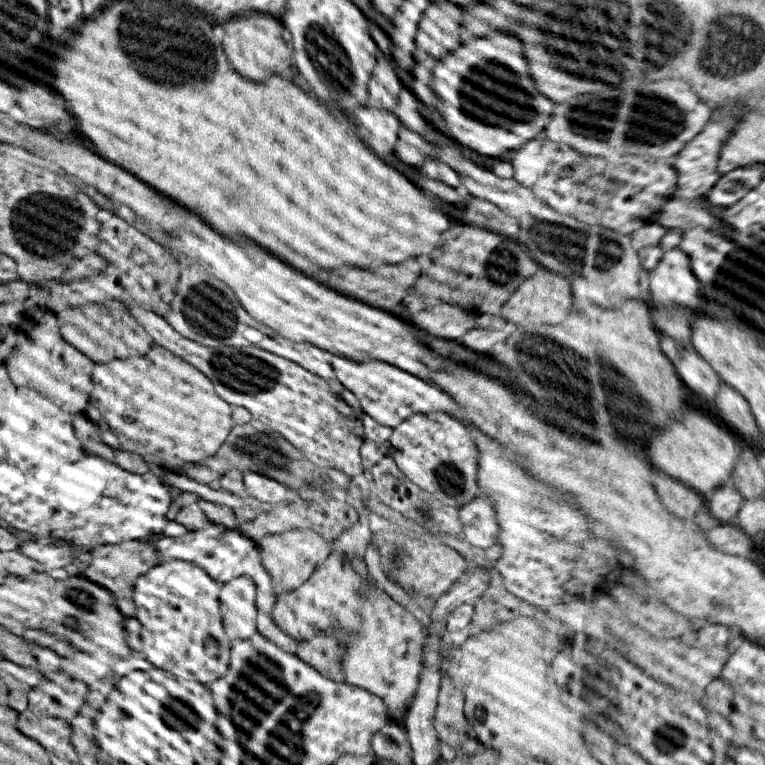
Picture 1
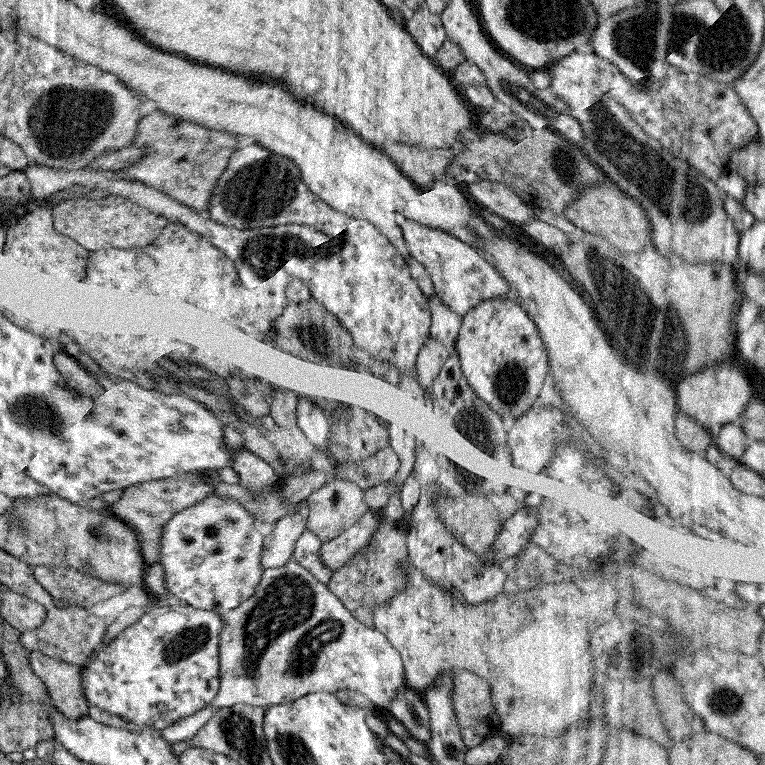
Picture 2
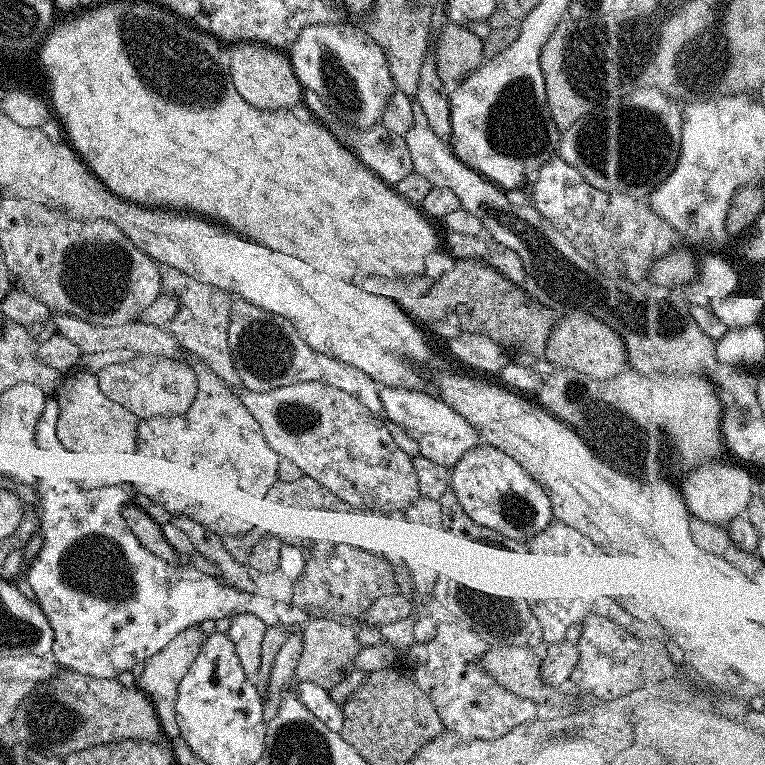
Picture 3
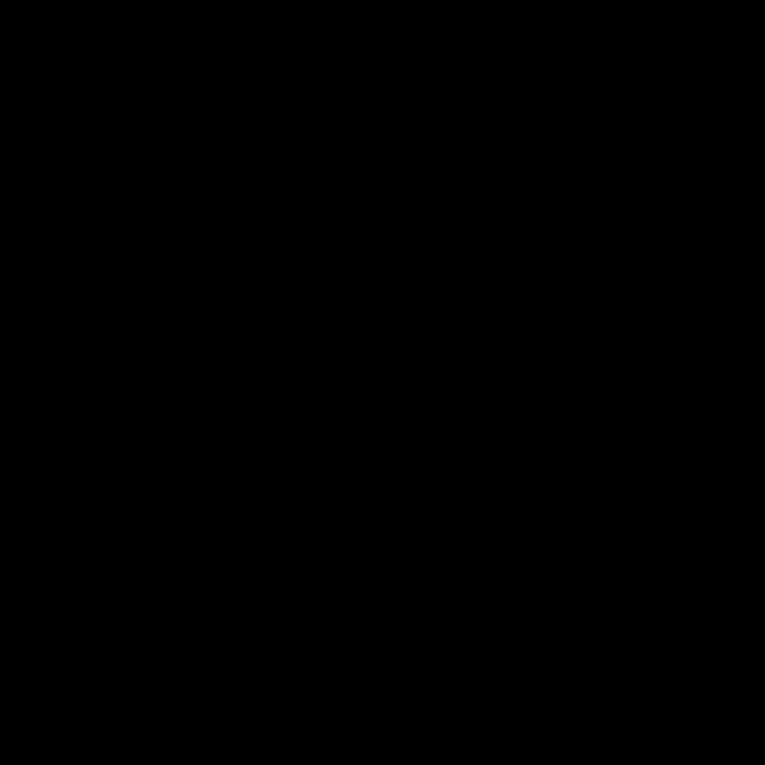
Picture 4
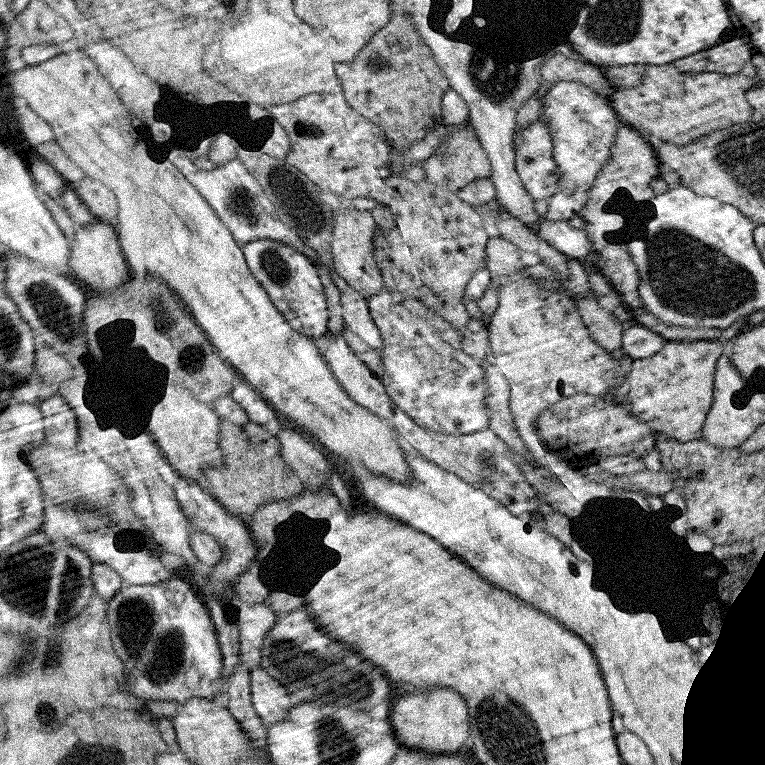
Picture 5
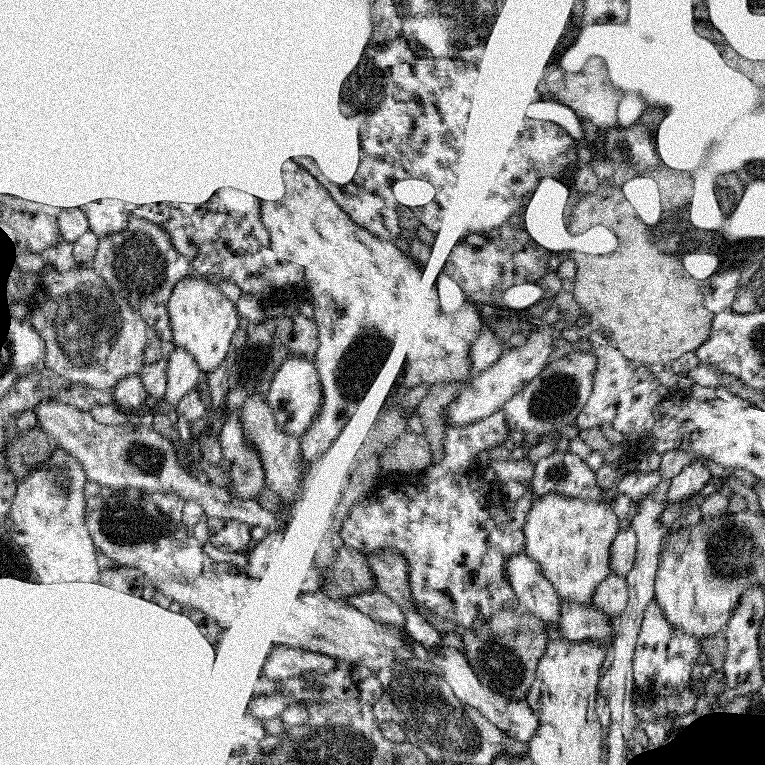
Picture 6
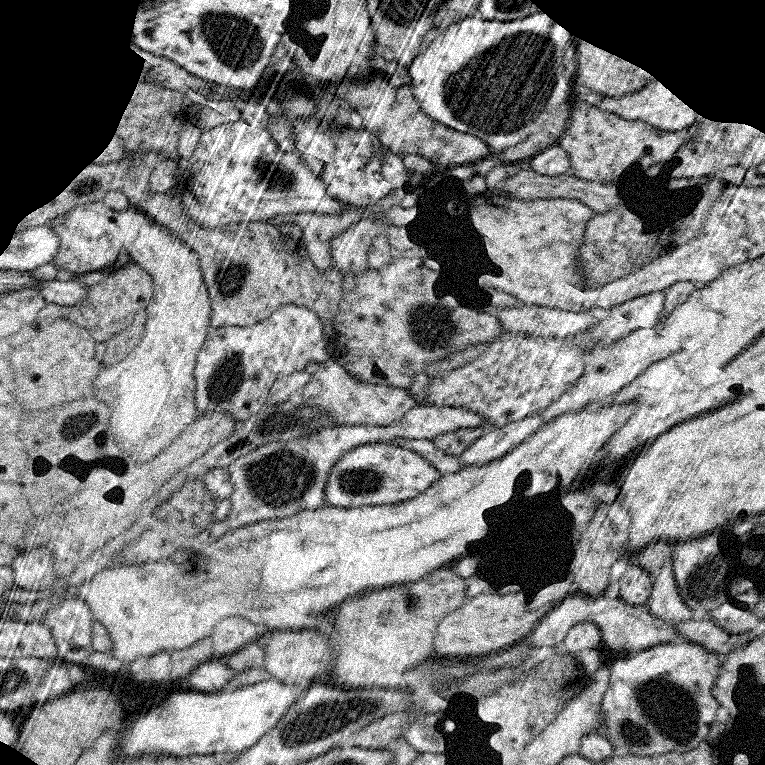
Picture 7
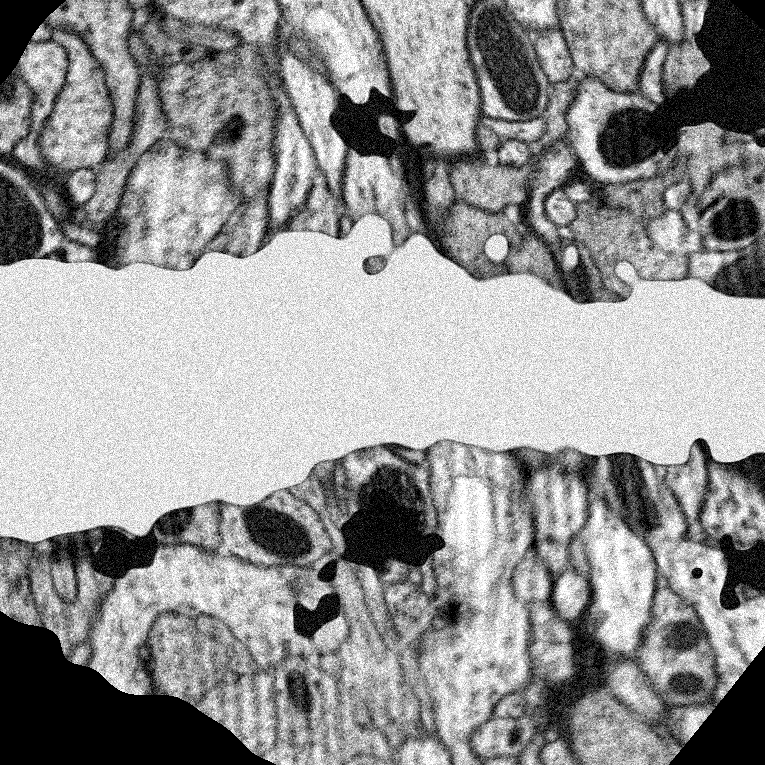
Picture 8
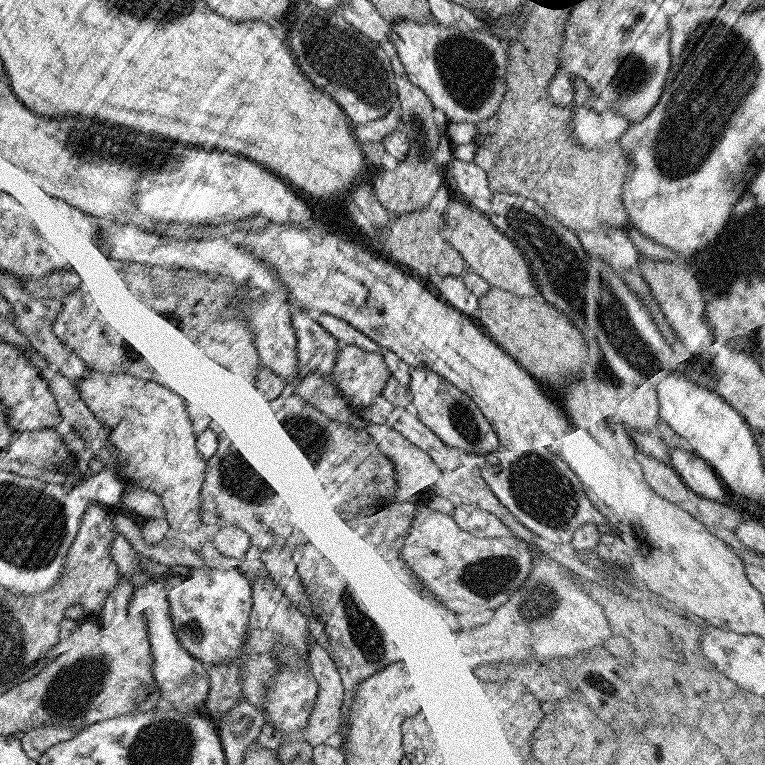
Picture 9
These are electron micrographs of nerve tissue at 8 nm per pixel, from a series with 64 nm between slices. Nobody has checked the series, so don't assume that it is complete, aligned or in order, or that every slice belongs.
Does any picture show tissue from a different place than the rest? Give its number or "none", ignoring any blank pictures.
6

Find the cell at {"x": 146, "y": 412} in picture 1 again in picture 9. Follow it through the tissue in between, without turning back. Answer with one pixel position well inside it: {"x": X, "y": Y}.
{"x": 156, "y": 448}

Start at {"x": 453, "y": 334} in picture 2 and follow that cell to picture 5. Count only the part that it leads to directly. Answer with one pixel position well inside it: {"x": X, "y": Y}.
{"x": 357, "y": 317}

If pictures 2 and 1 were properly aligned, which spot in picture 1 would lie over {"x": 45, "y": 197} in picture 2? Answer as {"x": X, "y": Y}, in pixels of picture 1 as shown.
{"x": 47, "y": 302}

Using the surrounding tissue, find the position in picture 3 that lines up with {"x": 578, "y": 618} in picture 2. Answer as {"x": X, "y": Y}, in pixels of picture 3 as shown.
{"x": 605, "y": 745}

